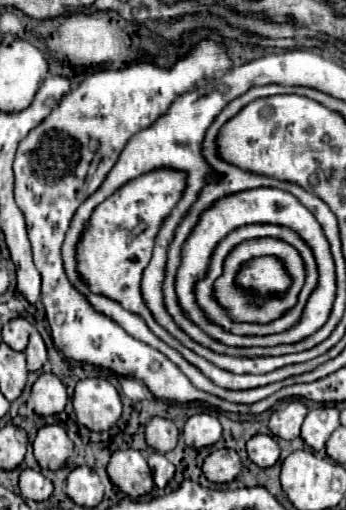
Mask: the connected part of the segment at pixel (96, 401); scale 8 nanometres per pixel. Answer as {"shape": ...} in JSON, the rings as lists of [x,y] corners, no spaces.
{"shape":[[[83,378],[75,386],[73,408],[83,426],[95,432],[105,432],[121,416],[119,392],[105,378]]]}

